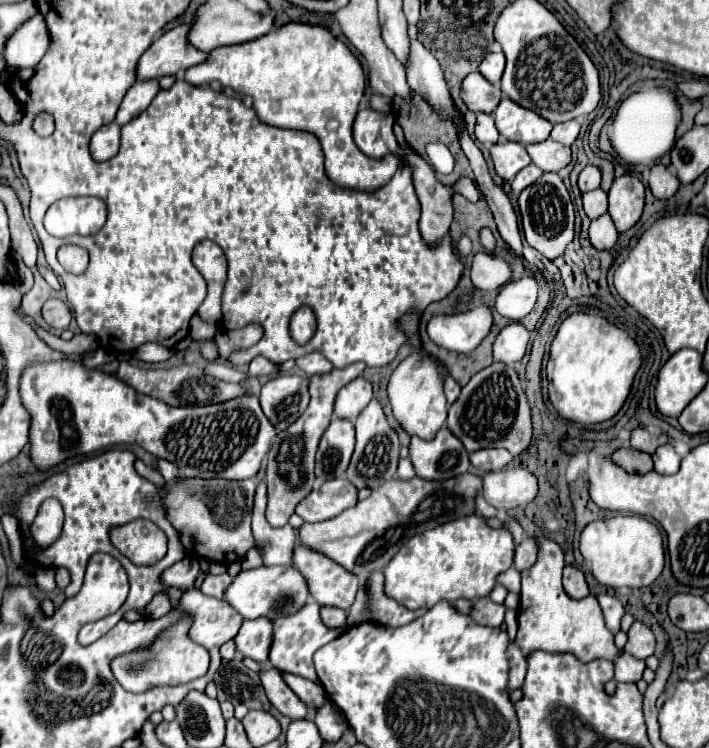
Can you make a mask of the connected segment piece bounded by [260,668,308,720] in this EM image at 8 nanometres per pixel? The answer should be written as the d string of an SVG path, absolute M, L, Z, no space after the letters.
M264 668L264 670L260 670L260 680L262 680L262 686L266 690L268 700L272 702L272 706L278 712L288 716L290 720L298 720L298 718L308 716L306 704L288 688L280 670Z

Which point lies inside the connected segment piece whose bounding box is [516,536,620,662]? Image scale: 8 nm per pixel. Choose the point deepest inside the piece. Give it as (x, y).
(548, 619)

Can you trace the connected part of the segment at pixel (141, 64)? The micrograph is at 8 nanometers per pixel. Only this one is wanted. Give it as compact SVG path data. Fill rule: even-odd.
M176 26L164 32L138 60L136 80L158 80L164 76L184 74L188 68L200 64L208 54L198 52L186 42L188 26Z

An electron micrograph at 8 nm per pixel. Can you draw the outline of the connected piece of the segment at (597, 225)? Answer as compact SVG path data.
M608 214L600 216L598 220L594 220L590 224L588 236L590 236L590 244L596 250L612 250L616 240L618 240L618 232L616 232L616 228L614 228L614 224L612 224Z

